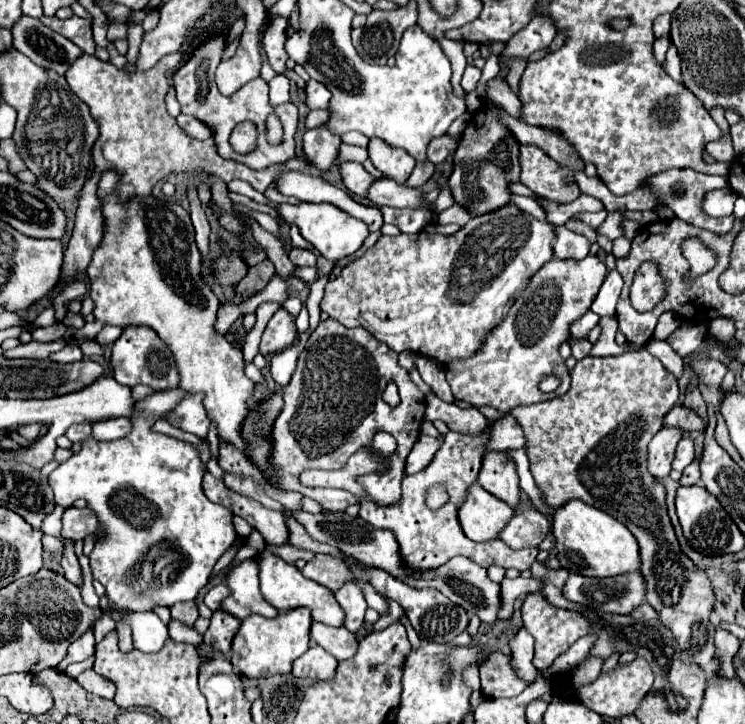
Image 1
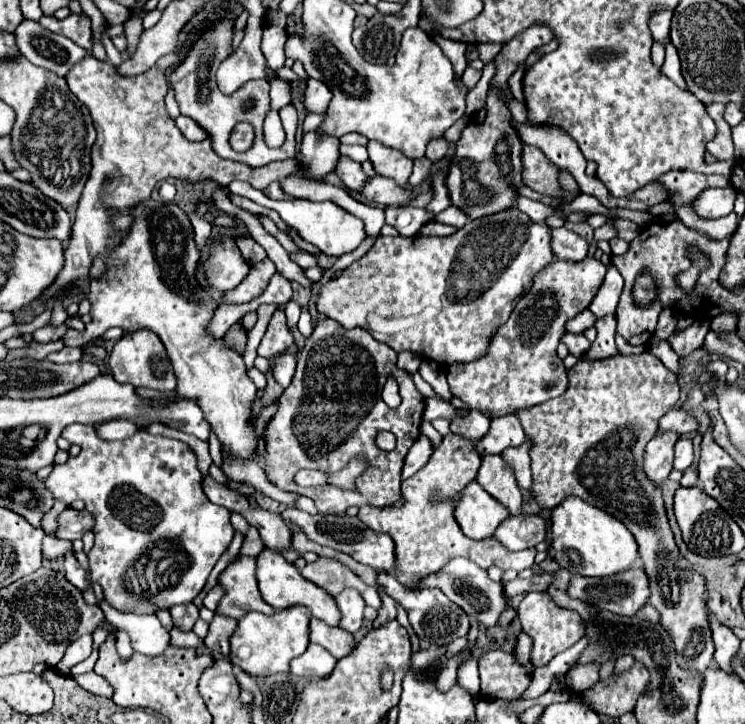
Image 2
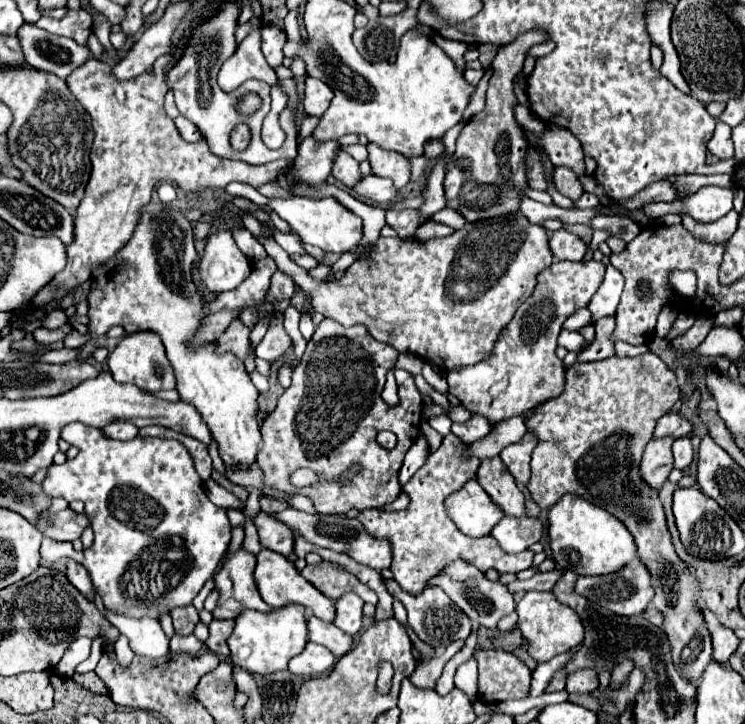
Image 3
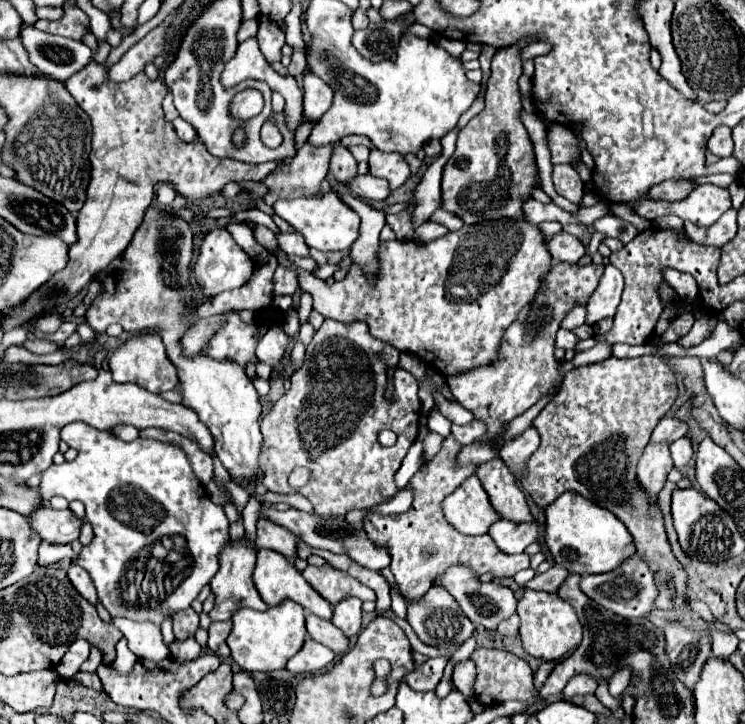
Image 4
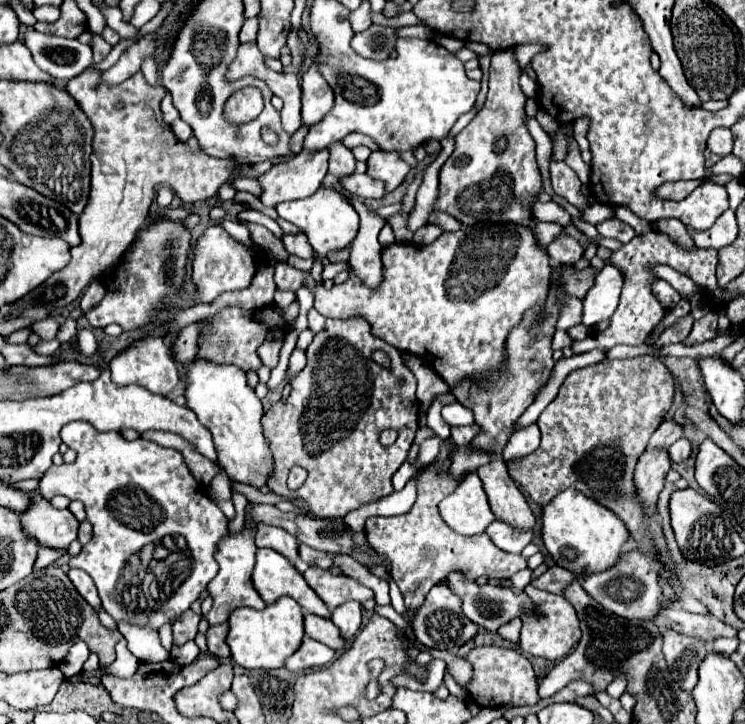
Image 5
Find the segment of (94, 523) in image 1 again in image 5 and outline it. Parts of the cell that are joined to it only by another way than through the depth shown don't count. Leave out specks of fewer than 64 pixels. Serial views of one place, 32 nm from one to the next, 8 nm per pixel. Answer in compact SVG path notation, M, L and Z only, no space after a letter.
M40 492L32 494L32 508L20 514L24 530L40 544L50 548L66 548L78 536L78 520L70 510L56 510Z

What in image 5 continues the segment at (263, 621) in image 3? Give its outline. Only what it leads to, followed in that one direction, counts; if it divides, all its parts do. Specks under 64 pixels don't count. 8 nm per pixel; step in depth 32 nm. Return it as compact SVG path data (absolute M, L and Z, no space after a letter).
M288 596L280 598L276 604L266 606L264 610L236 608L228 624L230 624L230 632L226 644L230 646L232 660L246 670L282 668L286 658L300 648L304 638L304 612L300 604L296 604Z

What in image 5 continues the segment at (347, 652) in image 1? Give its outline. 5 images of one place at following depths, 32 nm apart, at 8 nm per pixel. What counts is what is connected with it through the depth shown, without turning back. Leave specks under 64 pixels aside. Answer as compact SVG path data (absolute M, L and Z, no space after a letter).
M306 614L304 618L304 626L306 626L306 634L326 646L330 646L334 652L342 652L346 648L346 640L340 636L340 630L324 618Z

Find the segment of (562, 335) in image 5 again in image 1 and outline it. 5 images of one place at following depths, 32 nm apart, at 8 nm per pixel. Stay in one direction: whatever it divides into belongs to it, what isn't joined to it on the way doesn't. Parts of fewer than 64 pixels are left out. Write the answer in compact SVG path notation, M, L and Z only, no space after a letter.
M568 338L568 344L572 346L572 356L574 356L576 360L586 358L586 356L590 354L590 350L592 350L592 344L590 344L588 340L574 340L574 338Z

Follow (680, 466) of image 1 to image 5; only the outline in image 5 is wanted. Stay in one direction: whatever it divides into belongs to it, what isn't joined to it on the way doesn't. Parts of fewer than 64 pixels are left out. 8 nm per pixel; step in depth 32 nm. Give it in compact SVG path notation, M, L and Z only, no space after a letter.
M680 438L676 440L672 446L670 446L670 458L675 463L681 463L686 461L692 454L691 443L686 438Z

